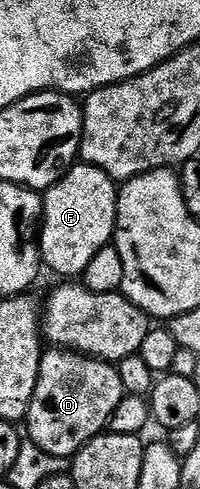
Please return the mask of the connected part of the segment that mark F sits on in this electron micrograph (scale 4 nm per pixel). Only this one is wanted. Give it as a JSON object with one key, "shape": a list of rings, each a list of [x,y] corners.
{"shape":[[[85,161],[75,162],[66,174],[61,175],[54,184],[46,188],[42,201],[40,220],[40,259],[62,277],[78,277],[88,269],[88,261],[100,253],[100,249],[111,246],[116,225],[118,208],[118,187],[110,180],[111,172]]]}

